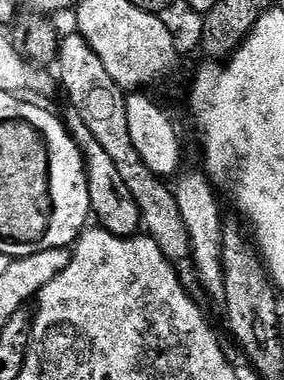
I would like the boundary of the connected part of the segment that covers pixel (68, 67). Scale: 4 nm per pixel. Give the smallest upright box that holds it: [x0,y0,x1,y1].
[59,32,193,266]

